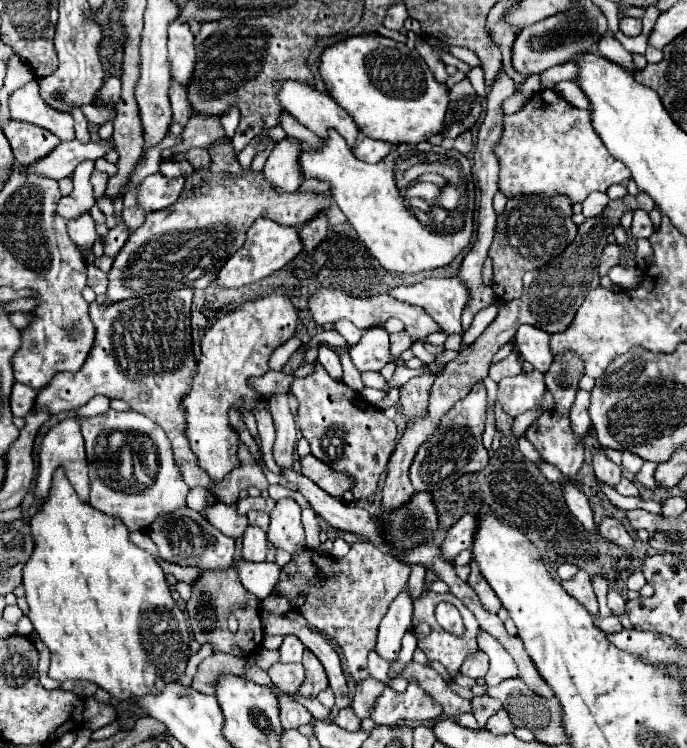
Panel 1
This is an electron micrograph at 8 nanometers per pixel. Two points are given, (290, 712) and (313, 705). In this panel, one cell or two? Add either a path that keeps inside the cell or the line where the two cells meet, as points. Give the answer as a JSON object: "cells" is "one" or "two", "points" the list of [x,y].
{"cells":"two","points":[[290,695],[296,703],[303,704],[311,712],[315,721]]}

